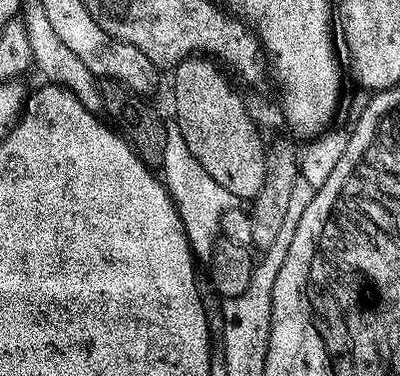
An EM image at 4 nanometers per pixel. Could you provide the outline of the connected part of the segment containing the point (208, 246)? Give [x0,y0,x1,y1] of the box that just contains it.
[161,122,237,262]

